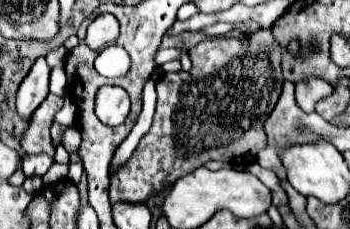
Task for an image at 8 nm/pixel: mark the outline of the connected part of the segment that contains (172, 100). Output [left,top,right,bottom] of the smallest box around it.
[109,30,281,202]

